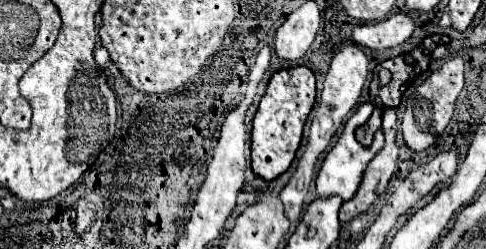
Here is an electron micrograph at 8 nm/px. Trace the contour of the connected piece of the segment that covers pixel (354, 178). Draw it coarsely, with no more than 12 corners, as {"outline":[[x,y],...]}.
{"outline":[[370,101],[346,121],[316,177],[318,197],[354,197],[368,161],[382,149],[354,139],[374,111]]}

